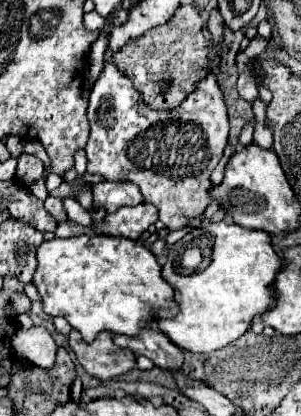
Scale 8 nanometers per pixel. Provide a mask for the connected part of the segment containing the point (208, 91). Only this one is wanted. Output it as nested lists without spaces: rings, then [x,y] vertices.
[[[107,62],[101,76],[95,80],[91,94],[89,94],[89,108],[87,108],[87,120],[91,124],[89,144],[85,147],[87,155],[87,172],[99,174],[107,182],[123,182],[131,180],[131,184],[139,186],[143,194],[143,202],[135,208],[121,208],[117,214],[109,214],[105,222],[95,222],[93,228],[99,234],[109,236],[125,236],[131,240],[137,240],[141,232],[145,232],[151,224],[157,222],[157,210],[159,220],[169,230],[179,230],[189,224],[189,220],[203,214],[207,204],[211,202],[207,196],[207,188],[211,186],[209,176],[219,164],[223,156],[223,148],[227,144],[229,136],[229,122],[227,122],[227,106],[223,102],[223,94],[219,90],[219,84],[215,76],[209,72],[203,78],[195,82],[195,90],[177,106],[177,110],[153,110],[149,104],[143,102],[141,94],[133,88],[131,78],[127,78],[113,62]]]

